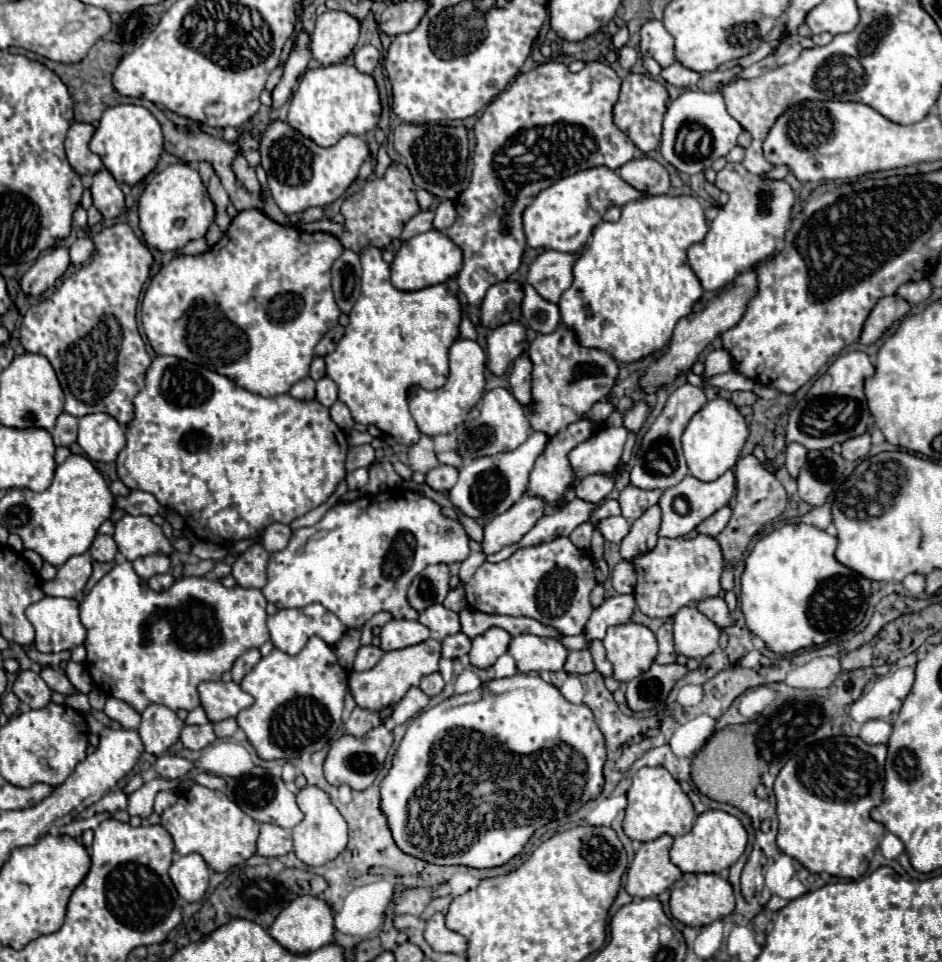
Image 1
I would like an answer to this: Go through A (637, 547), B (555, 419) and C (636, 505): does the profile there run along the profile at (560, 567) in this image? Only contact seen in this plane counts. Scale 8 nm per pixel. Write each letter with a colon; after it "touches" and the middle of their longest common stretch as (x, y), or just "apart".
A: apart
B: apart
C: apart

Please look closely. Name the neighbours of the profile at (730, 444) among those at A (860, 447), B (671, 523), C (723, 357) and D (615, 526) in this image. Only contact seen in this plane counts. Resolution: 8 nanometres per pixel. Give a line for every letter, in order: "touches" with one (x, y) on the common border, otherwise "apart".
A: apart
B: touches (711, 480)
C: apart
D: apart

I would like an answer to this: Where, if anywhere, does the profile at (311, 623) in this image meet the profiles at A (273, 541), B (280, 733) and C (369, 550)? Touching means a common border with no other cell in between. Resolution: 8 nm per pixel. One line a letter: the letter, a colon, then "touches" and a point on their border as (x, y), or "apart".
A: apart
B: touches (303, 646)
C: touches (322, 606)

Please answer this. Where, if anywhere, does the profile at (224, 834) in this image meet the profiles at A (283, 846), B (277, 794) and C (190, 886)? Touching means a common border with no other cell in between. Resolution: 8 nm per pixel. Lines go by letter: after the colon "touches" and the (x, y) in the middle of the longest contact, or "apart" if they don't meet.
A: touches (256, 840)
B: touches (240, 808)
C: touches (200, 856)

